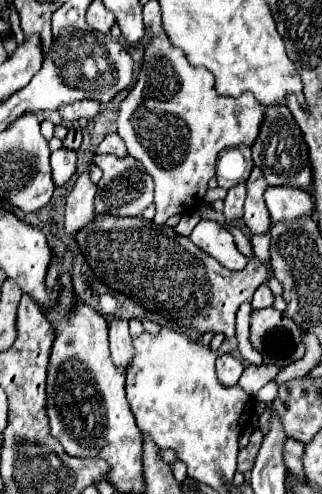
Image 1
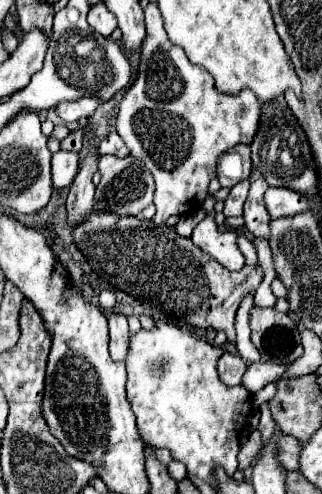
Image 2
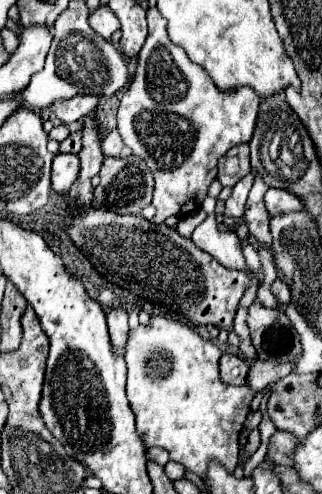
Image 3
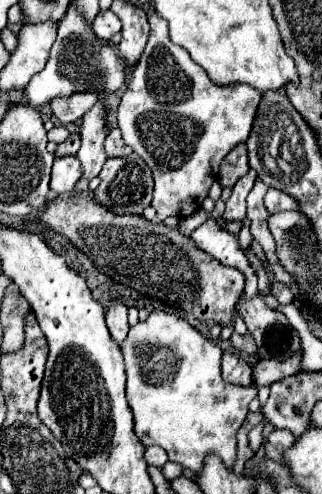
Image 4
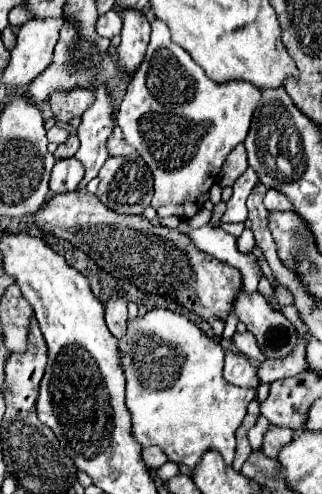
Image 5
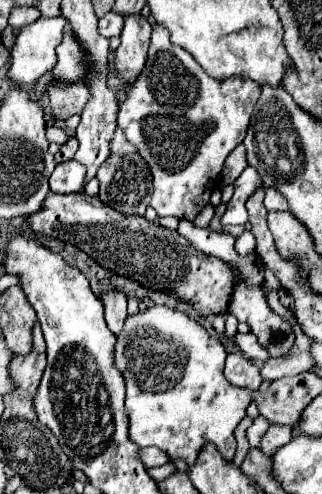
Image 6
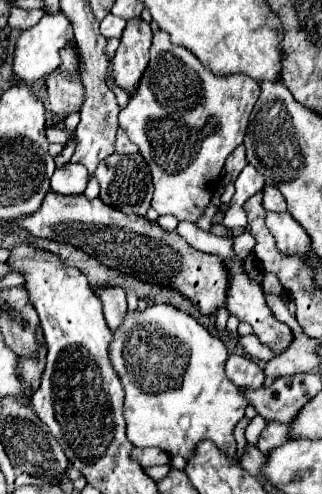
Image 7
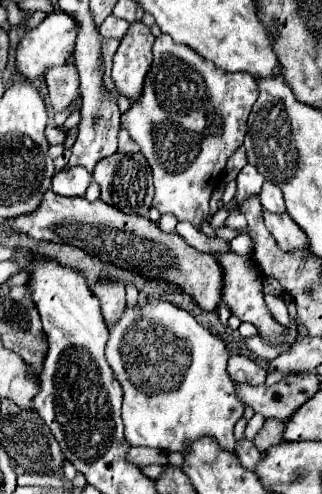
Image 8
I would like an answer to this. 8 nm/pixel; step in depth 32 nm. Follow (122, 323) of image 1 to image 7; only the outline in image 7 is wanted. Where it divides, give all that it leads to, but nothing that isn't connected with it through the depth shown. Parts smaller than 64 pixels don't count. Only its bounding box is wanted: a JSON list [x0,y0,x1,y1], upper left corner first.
[96,286,126,328]

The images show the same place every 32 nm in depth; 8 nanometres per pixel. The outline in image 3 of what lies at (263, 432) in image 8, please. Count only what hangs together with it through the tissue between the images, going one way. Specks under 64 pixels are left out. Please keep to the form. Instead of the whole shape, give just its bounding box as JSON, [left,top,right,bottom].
[268,430,298,466]

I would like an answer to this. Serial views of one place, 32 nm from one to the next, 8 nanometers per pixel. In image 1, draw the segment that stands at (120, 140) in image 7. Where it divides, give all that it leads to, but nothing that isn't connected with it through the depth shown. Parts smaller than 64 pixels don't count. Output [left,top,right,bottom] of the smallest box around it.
[96,134,126,156]

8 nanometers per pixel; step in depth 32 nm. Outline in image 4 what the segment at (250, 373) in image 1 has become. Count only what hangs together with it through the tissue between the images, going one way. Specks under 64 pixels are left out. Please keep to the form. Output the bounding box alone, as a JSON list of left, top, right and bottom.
[254,348,302,388]

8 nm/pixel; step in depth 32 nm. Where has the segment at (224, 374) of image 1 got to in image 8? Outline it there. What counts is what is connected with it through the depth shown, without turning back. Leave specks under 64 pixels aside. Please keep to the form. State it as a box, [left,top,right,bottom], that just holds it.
[228,356,266,384]

